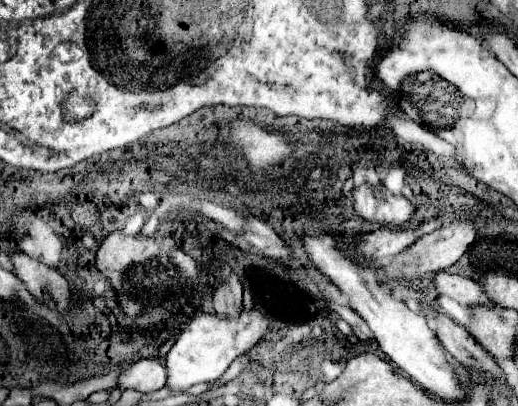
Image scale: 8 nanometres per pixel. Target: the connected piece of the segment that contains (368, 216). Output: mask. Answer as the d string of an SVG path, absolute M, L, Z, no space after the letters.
M361 185L353 189L355 213L369 223L403 227L413 219L415 207L405 197L395 197L383 185Z

